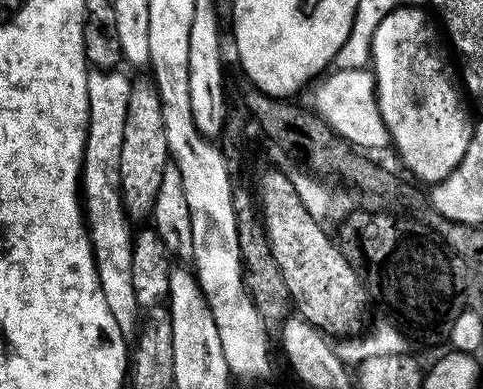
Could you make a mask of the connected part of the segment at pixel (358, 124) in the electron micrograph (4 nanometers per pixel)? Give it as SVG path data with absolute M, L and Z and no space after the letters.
M368 68L337 69L334 74L333 78L329 78L329 75L322 76L312 86L312 108L316 116L320 117L341 140L348 141L350 146L362 145L365 149L383 148L387 145L387 134L385 125L381 122L381 112L377 110L372 72Z

